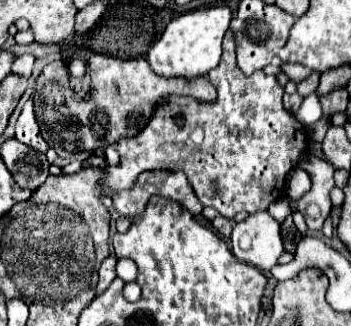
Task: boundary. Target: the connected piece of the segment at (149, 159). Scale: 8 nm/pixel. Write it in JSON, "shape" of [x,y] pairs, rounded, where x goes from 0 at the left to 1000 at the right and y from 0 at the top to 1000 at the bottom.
{"shape":[[[647,92],[641,117],[635,117],[630,196],[624,196],[613,215],[601,215],[601,221],[590,227],[590,239],[595,239],[601,258],[618,270],[618,288],[624,288],[618,313],[584,319],[584,313],[561,313],[561,307],[550,307],[550,301],[516,301],[516,294],[504,301],[504,294],[487,294],[470,319],[447,325],[436,362],[425,368],[425,380],[413,387],[413,399],[407,399],[396,417],[385,417],[385,423],[350,423],[350,429],[333,436],[339,472],[345,472],[345,503],[339,503],[339,509],[311,509],[305,558],[293,558],[305,577],[316,577],[316,583],[368,583],[373,571],[385,571],[390,540],[396,540],[402,528],[413,528],[413,521],[453,521],[453,515],[459,515],[459,521],[516,521],[516,528],[533,534],[538,564],[550,571],[550,583],[556,583],[561,607],[573,613],[573,626],[578,626],[578,632],[607,632],[613,644],[630,650],[630,663],[652,669],[652,675],[664,675],[681,650],[709,650],[709,656],[715,656],[715,650],[726,650],[726,644],[755,644],[778,613],[789,613],[789,607],[801,607],[801,601],[812,595],[812,540],[829,528],[829,515],[846,509],[852,479],[858,479],[858,472],[869,466],[869,454],[875,454],[875,399],[869,399],[863,380],[852,380],[852,374],[840,368],[840,356],[835,356],[829,344],[818,344],[818,337],[806,331],[806,294],[795,288],[795,276],[806,276],[806,270],[789,258],[783,233],[761,233],[755,221],[726,221],[726,227],[715,227],[715,233],[687,227],[687,215],[681,215],[675,196],[670,196],[670,117],[664,117],[664,98]]]}

